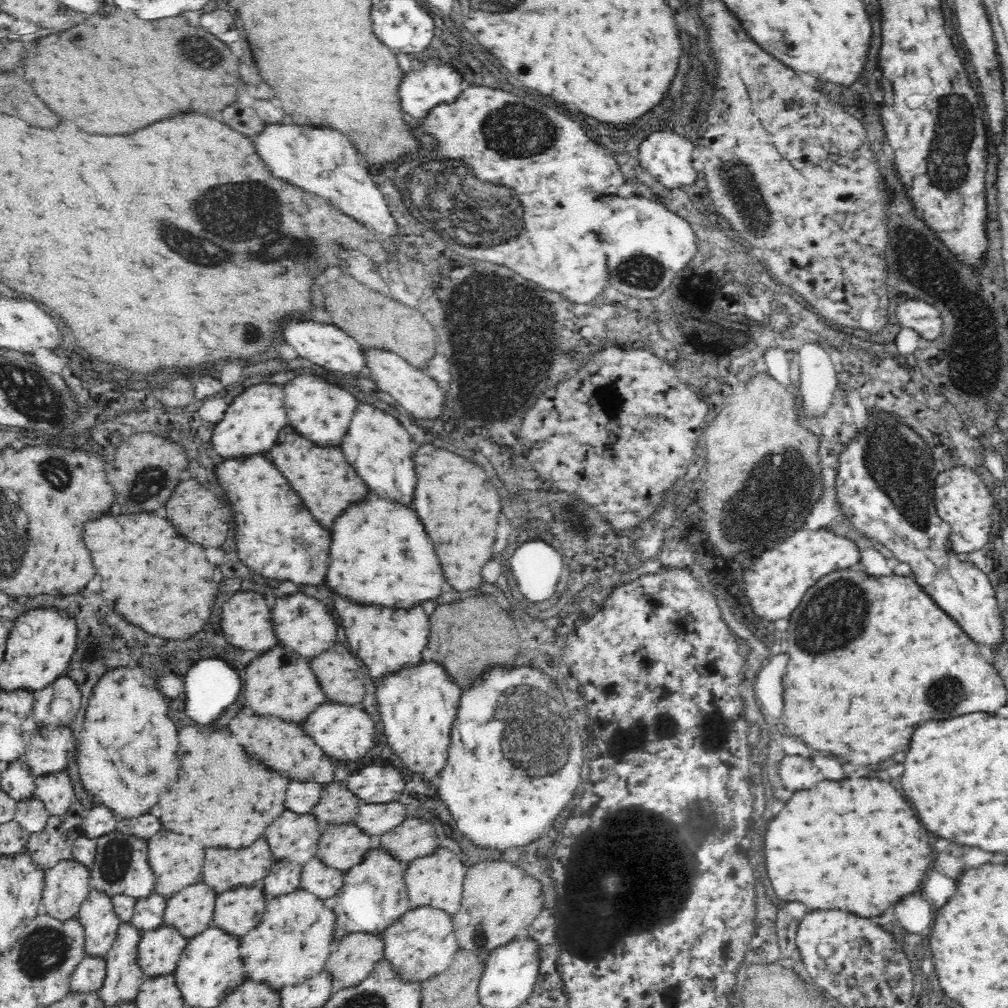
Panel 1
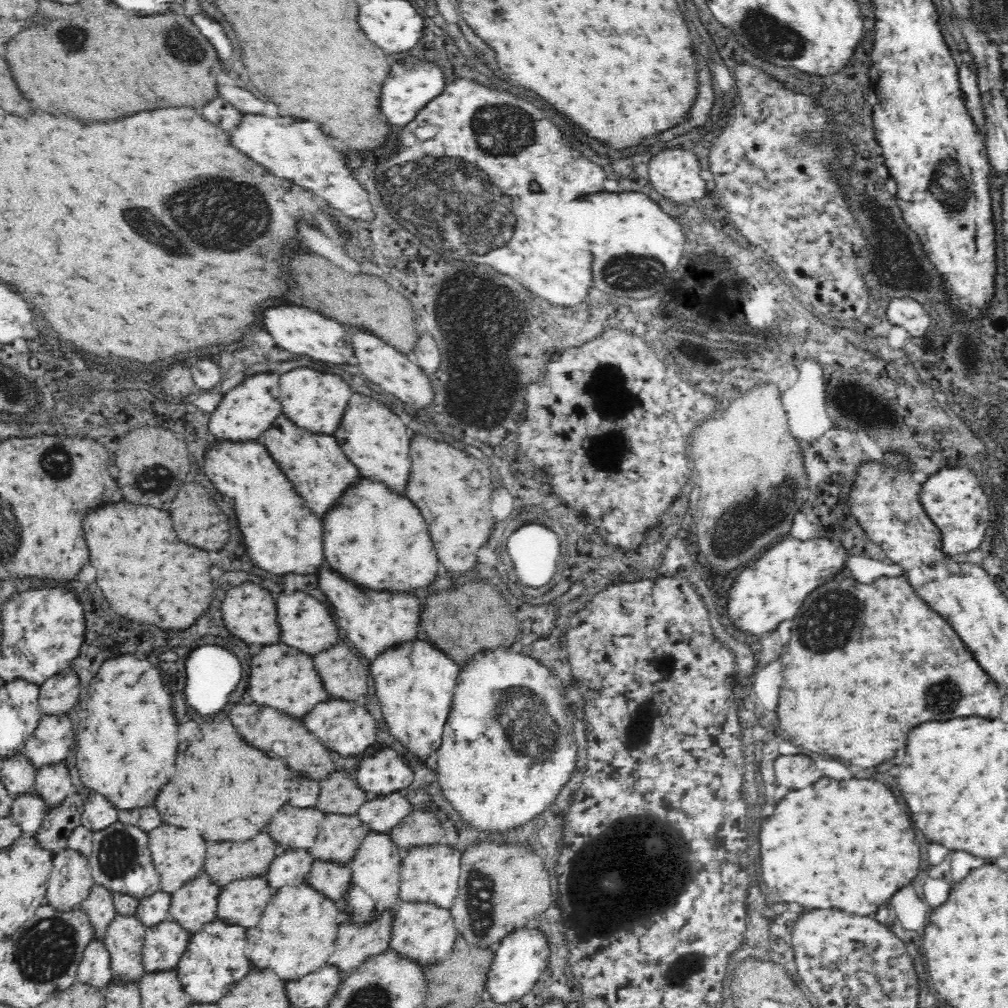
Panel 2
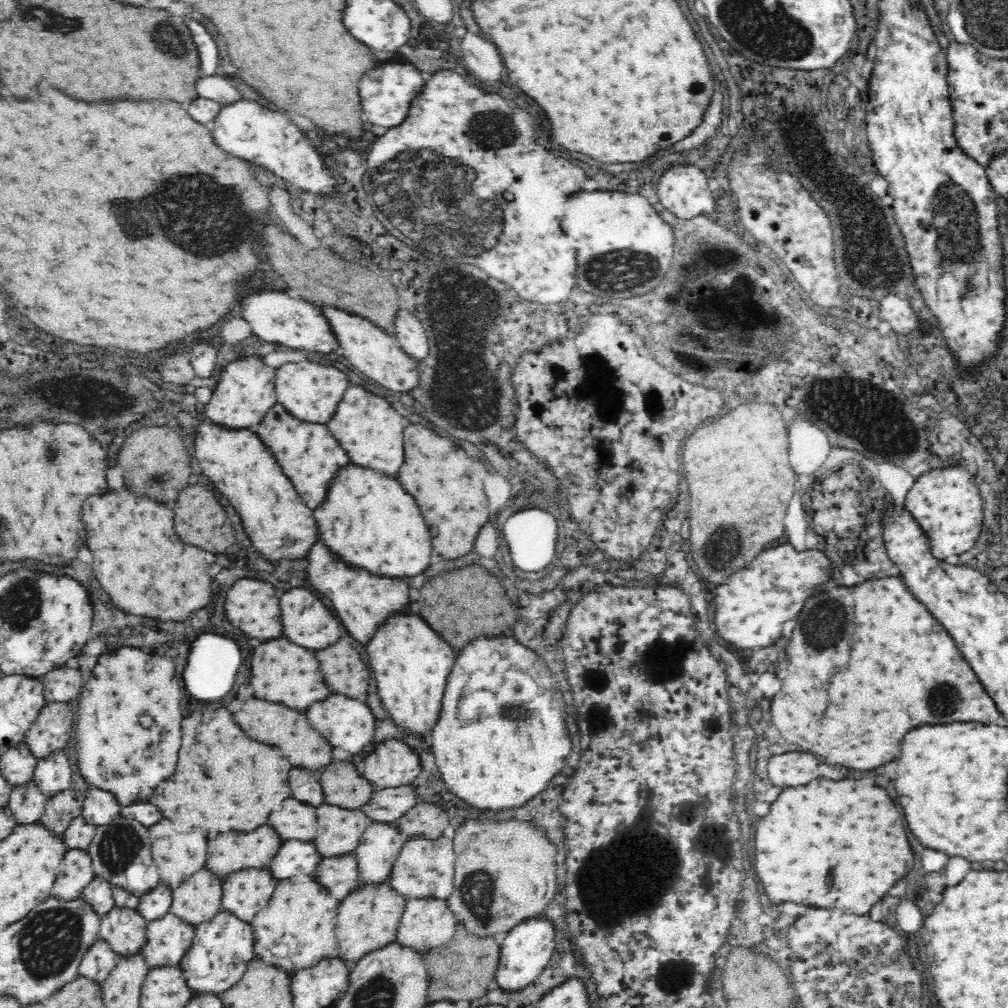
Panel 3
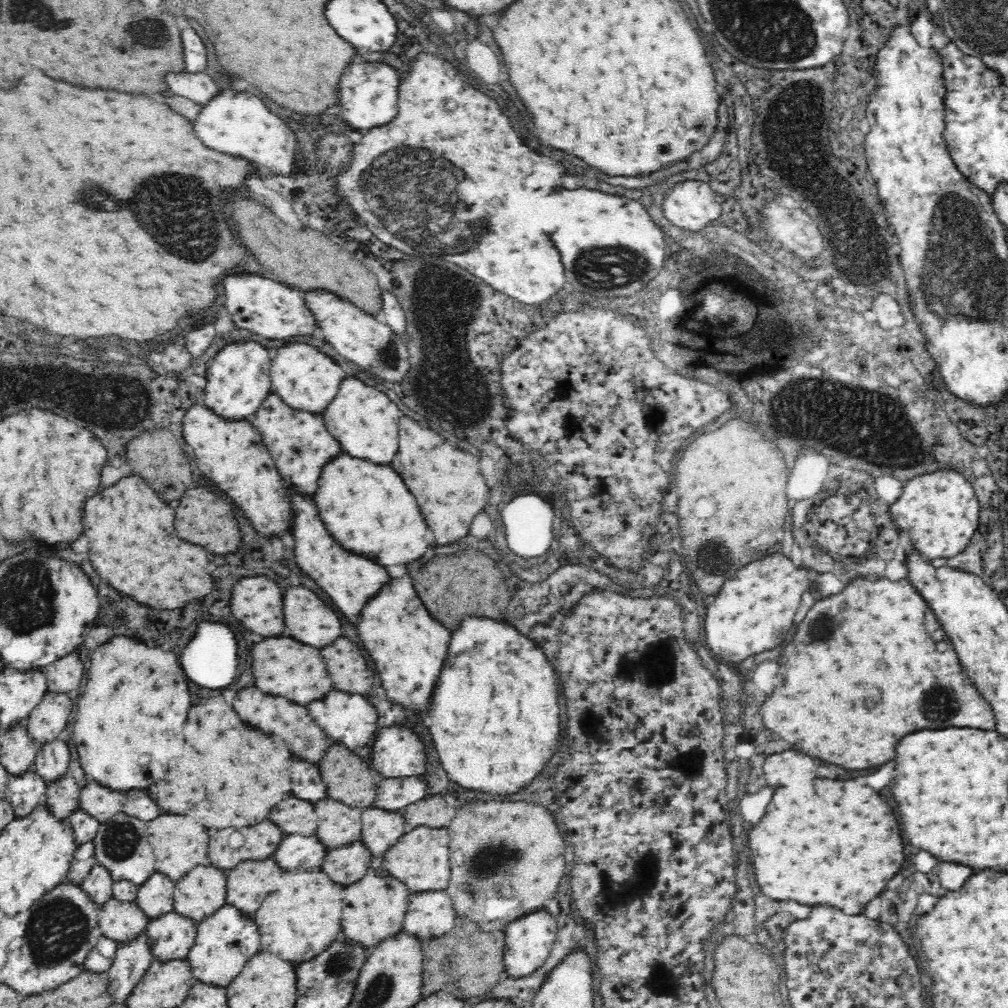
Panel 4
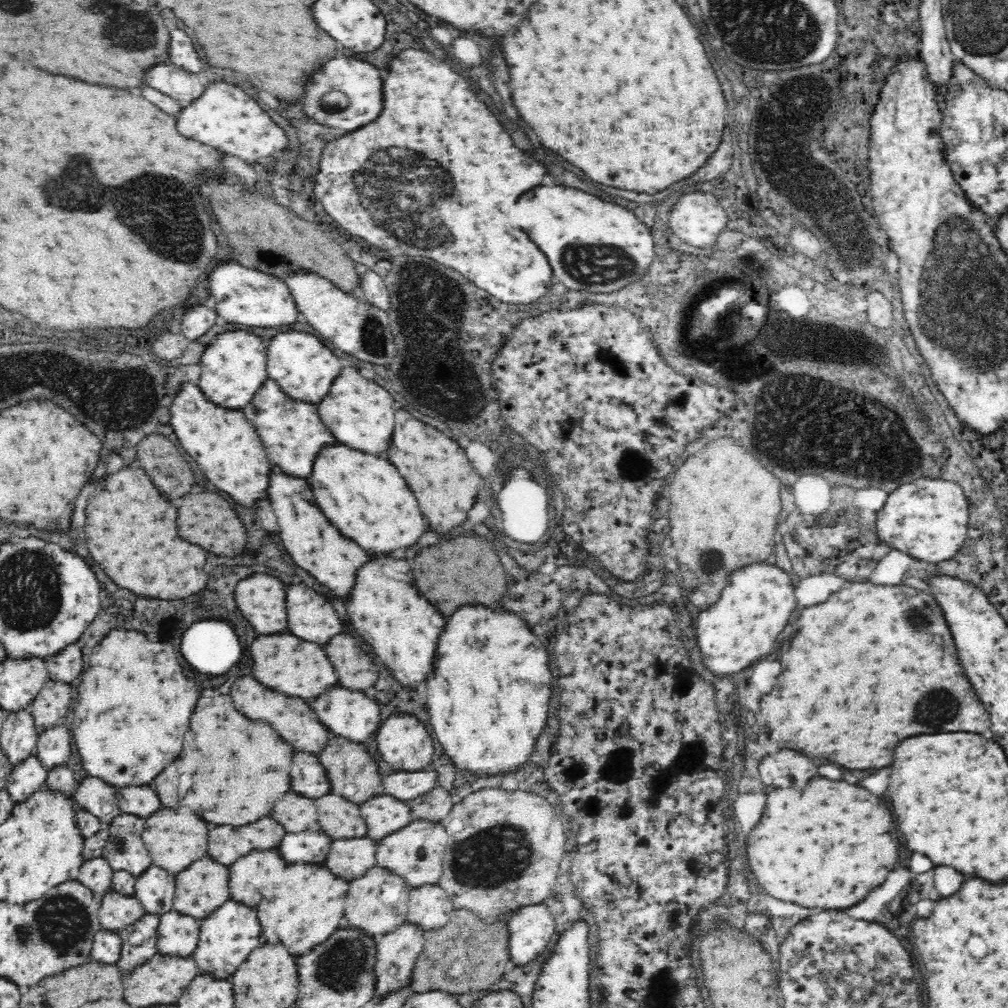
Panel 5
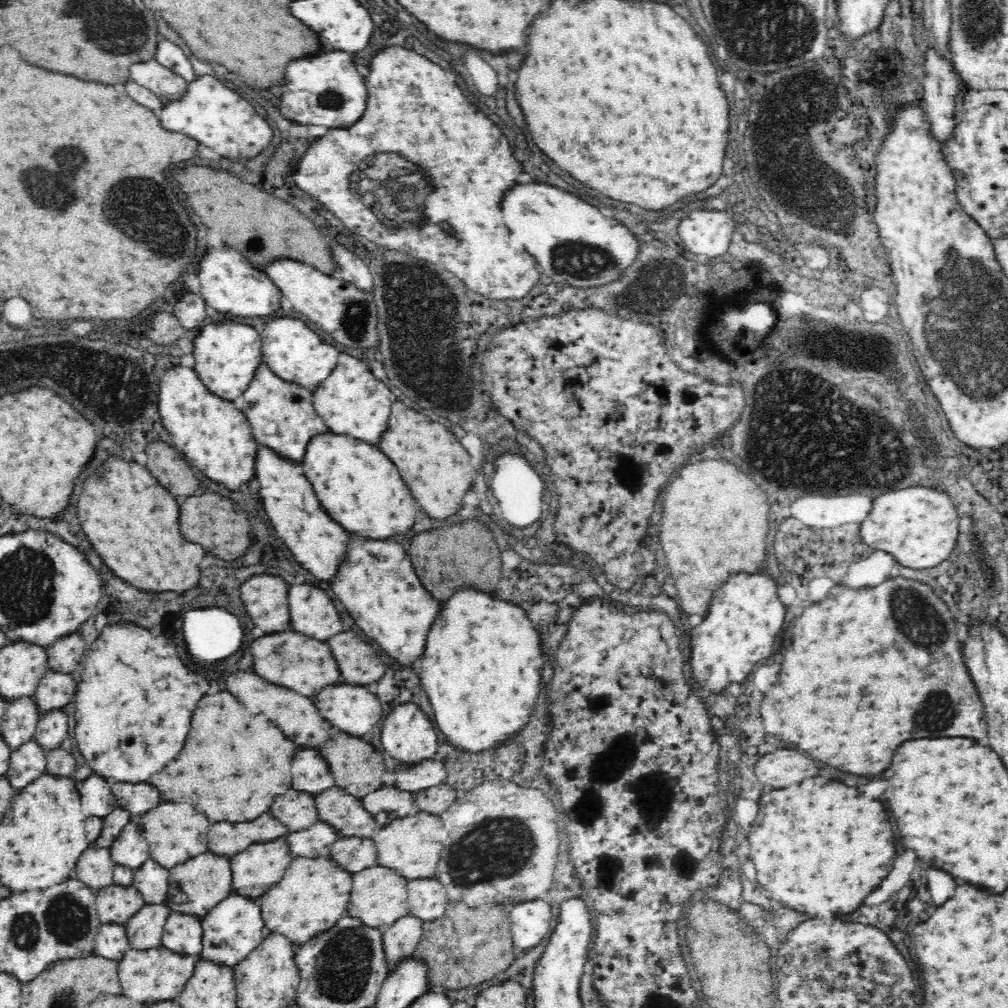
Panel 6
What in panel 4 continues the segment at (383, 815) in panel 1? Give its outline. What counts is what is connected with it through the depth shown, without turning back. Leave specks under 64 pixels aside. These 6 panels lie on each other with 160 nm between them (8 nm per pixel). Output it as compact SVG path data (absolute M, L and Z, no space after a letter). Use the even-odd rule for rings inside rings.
M420 775L384 780L382 786L378 784L372 806L388 812L399 812L428 796L426 791L426 782L420 779Z

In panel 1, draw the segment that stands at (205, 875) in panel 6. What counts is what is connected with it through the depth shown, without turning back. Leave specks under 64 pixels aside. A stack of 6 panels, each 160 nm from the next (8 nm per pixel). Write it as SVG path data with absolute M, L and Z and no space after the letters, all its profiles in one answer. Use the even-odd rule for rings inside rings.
M194 884L175 892L165 902L163 924L175 928L186 940L212 926L217 893L206 884Z

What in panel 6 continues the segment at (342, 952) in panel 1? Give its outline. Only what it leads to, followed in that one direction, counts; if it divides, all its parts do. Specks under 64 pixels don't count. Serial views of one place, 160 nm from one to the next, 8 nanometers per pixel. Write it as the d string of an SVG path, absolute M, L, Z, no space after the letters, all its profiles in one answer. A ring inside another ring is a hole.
M376 865L366 872L354 874L352 880L354 880L354 886L350 892L352 900L348 910L350 910L350 916L360 918L366 926L383 930L392 926L396 920L409 915L408 880L398 876L393 869Z

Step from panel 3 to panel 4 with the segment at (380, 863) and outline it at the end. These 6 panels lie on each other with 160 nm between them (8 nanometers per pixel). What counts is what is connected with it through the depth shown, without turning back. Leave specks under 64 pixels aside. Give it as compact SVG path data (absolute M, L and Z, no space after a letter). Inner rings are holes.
M373 806L363 810L361 828L360 842L364 844L367 852L372 854L372 865L380 865L386 852L396 846L409 829L402 811L388 812Z

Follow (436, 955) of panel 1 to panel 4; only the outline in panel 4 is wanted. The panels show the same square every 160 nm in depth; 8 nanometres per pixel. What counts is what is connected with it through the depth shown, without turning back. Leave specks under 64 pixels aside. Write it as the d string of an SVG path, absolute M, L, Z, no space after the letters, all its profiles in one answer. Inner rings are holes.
M445 890L410 894L403 922L403 932L421 941L430 938L440 938L442 934L447 936L457 931L454 925L456 912L454 912L455 908L452 908L452 906L450 895Z

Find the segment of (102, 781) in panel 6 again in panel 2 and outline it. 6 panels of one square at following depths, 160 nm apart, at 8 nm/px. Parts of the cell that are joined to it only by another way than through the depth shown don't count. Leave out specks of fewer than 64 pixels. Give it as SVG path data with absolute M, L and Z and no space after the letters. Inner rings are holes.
M98 794L88 796L83 805L81 824L92 832L104 830L119 821L119 809L104 796Z

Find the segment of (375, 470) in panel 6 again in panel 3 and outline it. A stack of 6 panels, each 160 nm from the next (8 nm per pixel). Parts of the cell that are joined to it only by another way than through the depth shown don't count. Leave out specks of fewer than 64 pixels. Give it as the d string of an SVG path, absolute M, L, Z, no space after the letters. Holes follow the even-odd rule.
M346 468L322 508L314 512L320 526L320 540L342 562L380 578L414 578L430 566L432 536L424 524L414 498L404 492L398 480L364 470Z

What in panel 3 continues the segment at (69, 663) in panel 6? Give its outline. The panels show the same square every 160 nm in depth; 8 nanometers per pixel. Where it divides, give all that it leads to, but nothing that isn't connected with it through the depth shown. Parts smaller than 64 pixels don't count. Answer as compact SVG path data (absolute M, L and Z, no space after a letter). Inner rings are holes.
M58 668L44 677L36 680L44 686L44 700L48 702L70 702L80 694L82 676L78 670L72 668Z

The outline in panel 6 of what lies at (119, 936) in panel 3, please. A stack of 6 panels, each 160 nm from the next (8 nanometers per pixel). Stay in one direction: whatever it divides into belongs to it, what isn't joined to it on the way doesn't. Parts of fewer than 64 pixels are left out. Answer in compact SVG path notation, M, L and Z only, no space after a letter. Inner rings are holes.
M110 885L96 890L97 918L100 924L125 926L126 922L144 908L143 896L133 885Z

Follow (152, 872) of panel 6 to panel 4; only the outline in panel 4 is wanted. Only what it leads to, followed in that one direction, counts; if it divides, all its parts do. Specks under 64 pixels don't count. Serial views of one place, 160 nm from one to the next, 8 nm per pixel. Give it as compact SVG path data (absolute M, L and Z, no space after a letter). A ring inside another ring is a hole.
M156 872L138 887L135 904L150 919L158 918L172 912L174 898L174 881L166 875Z

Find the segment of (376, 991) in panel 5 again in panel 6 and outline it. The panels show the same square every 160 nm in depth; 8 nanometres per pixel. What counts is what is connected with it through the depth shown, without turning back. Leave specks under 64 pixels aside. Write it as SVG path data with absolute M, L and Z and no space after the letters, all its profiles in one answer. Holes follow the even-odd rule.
M410 915L396 920L392 926L382 930L383 954L388 973L411 958L422 937L423 920Z

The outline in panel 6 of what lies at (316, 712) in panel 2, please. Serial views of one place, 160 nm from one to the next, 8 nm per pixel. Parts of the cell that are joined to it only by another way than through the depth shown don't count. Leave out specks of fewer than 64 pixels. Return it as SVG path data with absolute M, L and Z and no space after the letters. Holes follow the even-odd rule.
M330 686L318 692L316 708L322 718L350 736L364 736L382 722L382 708L374 694L360 686Z

